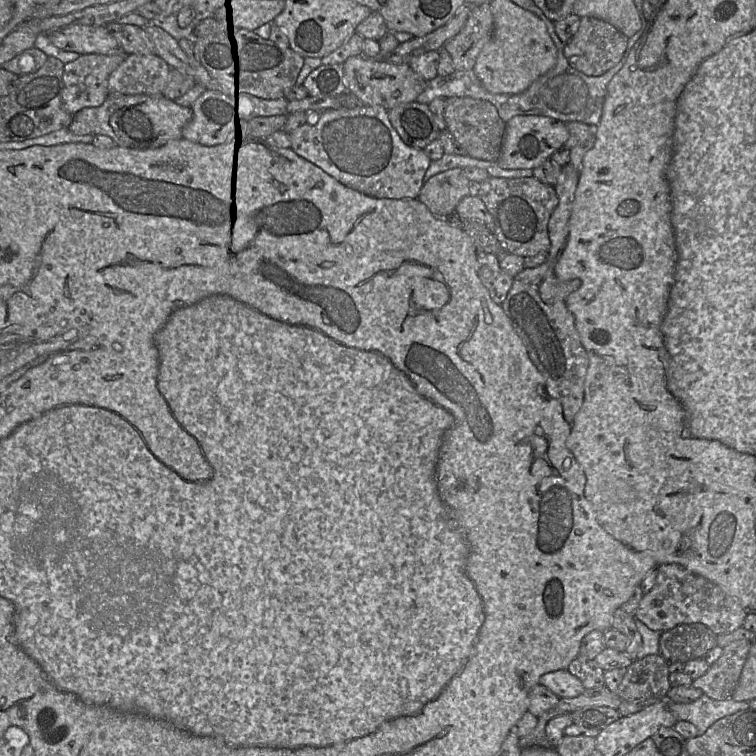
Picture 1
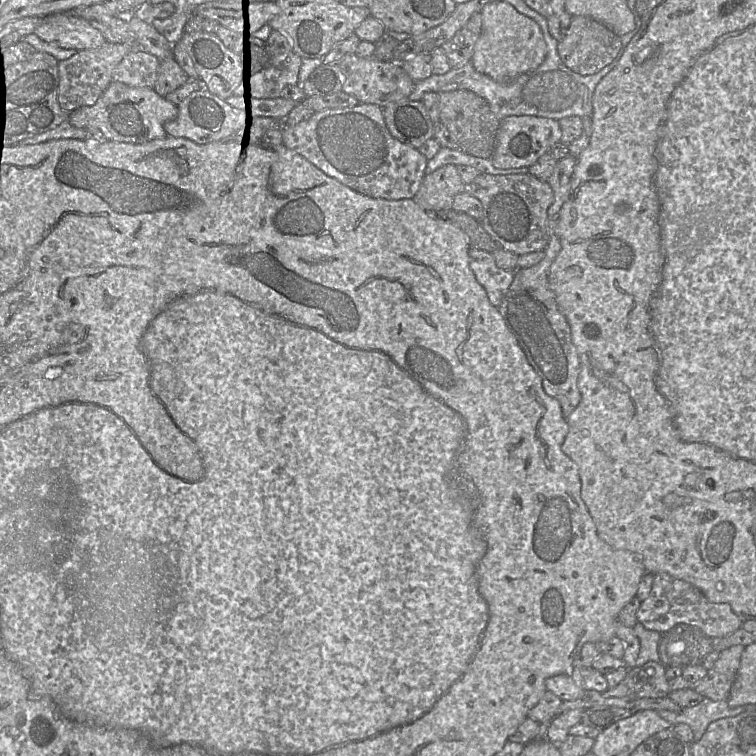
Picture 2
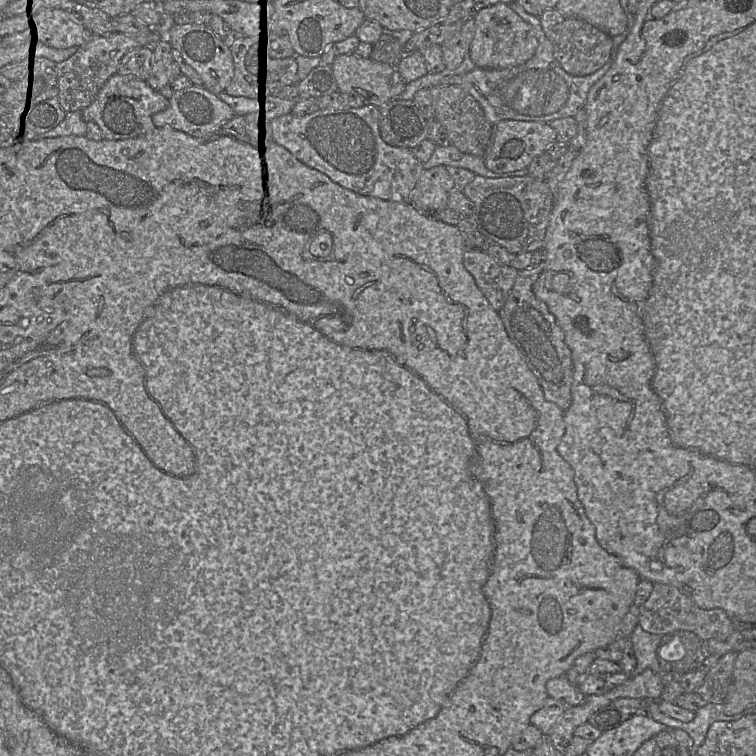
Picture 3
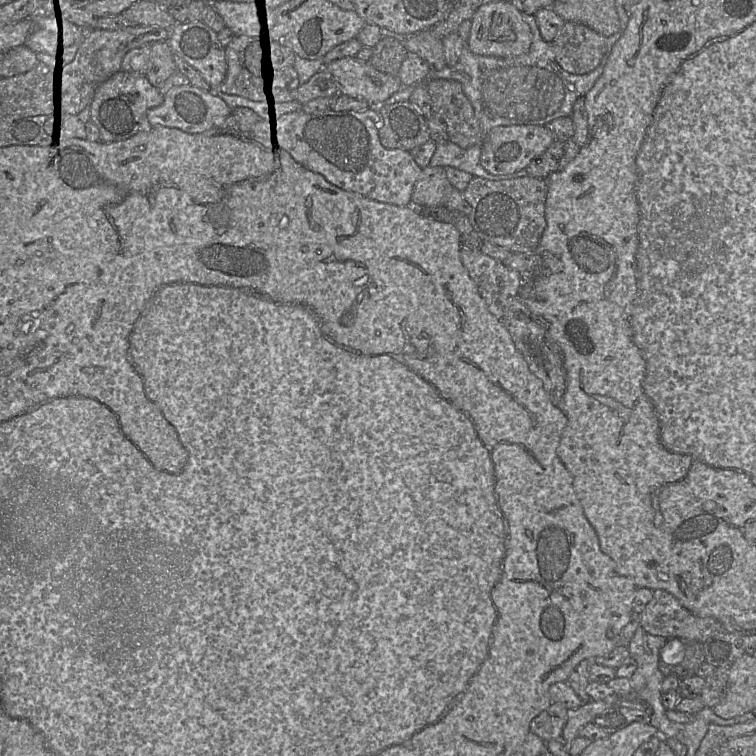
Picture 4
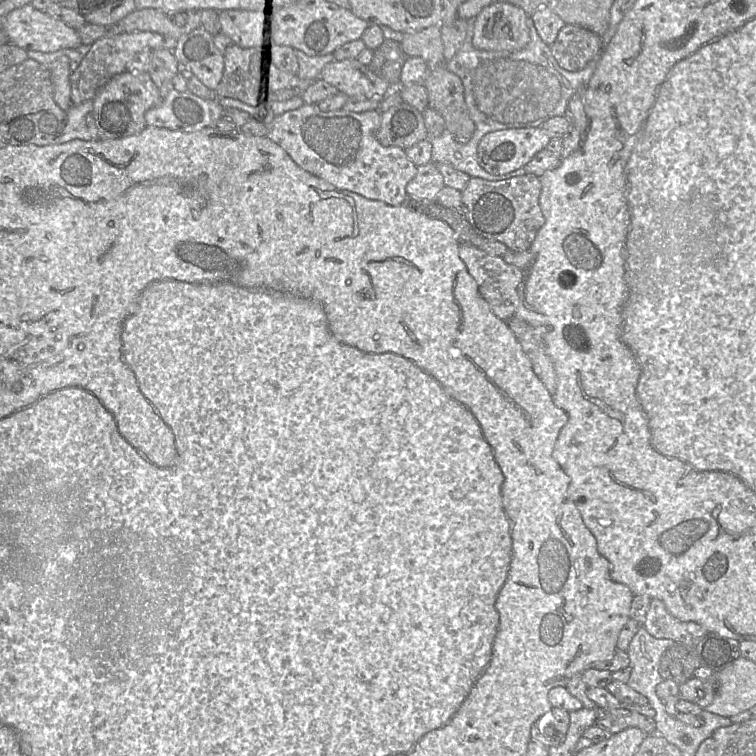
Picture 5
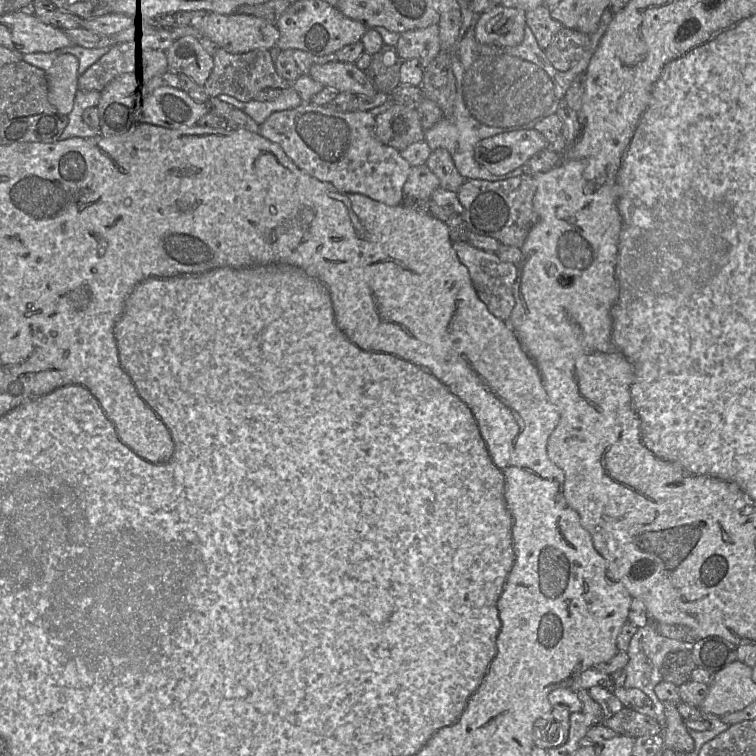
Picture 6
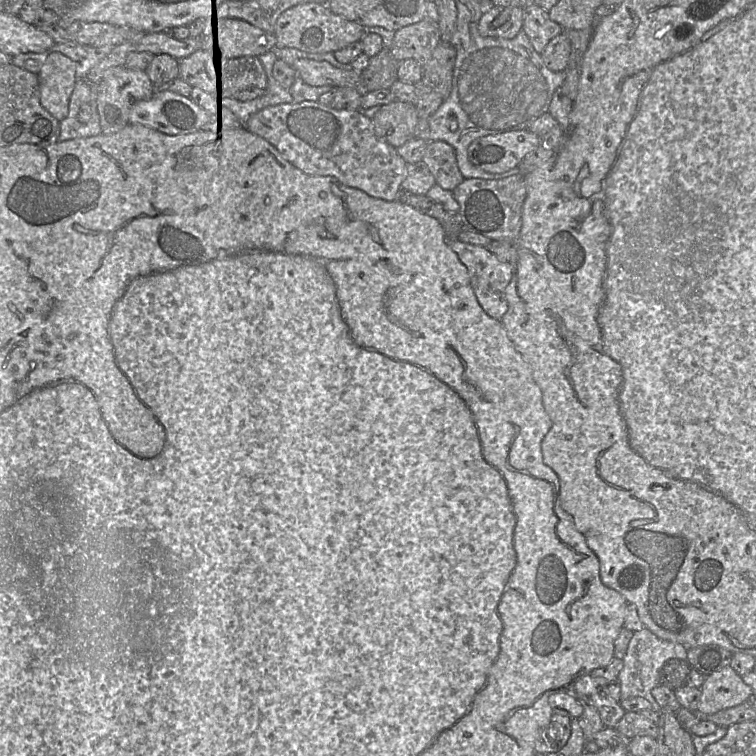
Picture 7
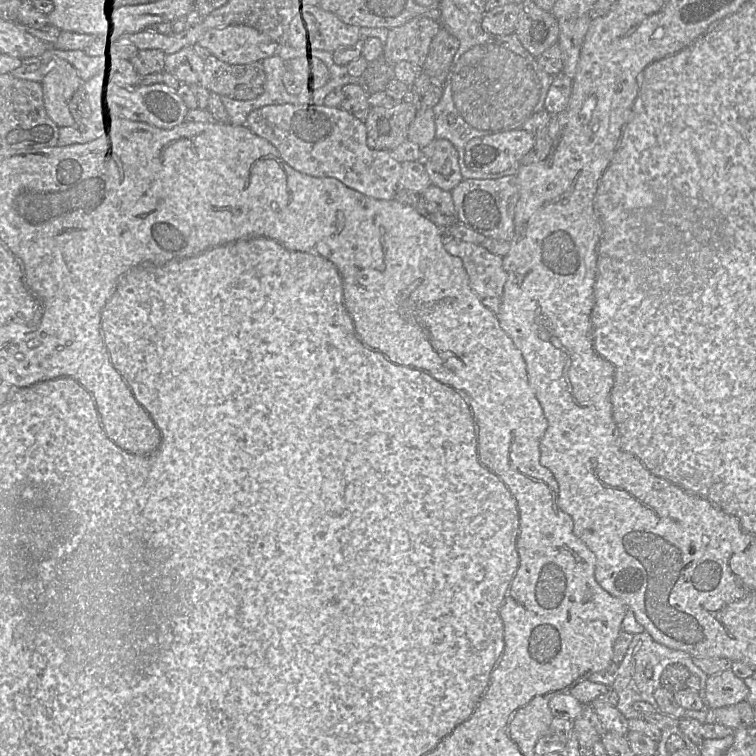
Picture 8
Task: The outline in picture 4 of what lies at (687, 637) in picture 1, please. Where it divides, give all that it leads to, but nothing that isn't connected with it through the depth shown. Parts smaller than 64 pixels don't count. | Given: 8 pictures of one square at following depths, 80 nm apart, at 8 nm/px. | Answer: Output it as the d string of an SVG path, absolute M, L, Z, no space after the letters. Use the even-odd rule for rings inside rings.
M667 638L659 652L659 668L664 677L676 676L680 681L697 675L705 662L703 644L683 638Z

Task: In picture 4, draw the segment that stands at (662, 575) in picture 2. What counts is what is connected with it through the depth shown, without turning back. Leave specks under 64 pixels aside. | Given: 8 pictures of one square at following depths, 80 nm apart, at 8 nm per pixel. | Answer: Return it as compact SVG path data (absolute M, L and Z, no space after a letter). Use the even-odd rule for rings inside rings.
M662 589L654 590L653 598L641 613L640 625L654 636L701 643L716 634L727 632L717 619L695 616L677 598Z

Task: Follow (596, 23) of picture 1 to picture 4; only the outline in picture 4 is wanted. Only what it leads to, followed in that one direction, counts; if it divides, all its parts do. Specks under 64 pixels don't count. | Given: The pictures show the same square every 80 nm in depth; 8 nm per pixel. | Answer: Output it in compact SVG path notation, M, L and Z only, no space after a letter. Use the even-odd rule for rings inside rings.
M565 21L551 45L563 70L584 75L601 63L607 52L607 38L581 23Z

